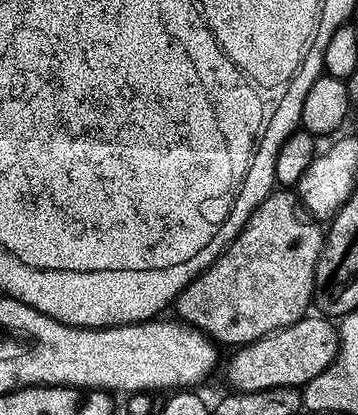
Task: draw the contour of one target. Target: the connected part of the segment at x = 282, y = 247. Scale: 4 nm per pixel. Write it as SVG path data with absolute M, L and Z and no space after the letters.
M274 190L252 212L244 228L232 237L230 244L217 257L216 262L210 268L204 268L180 292L175 301L175 309L177 308L178 312L176 315L184 323L204 332L218 345L253 344L259 338L299 322L302 316L310 311L309 303L315 299L315 270L321 257L321 247L324 245L325 232L322 225L310 215L298 197L289 190Z

